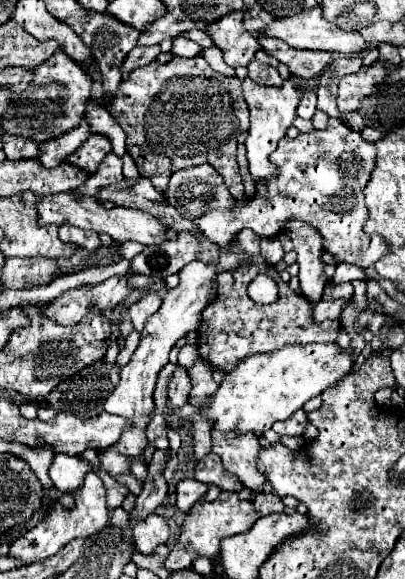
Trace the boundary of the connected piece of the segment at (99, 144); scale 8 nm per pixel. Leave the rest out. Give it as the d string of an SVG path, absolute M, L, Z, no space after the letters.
M90 136L76 152L72 152L66 162L92 174L96 172L96 168L100 166L102 158L112 150L110 140L106 140L106 136Z

